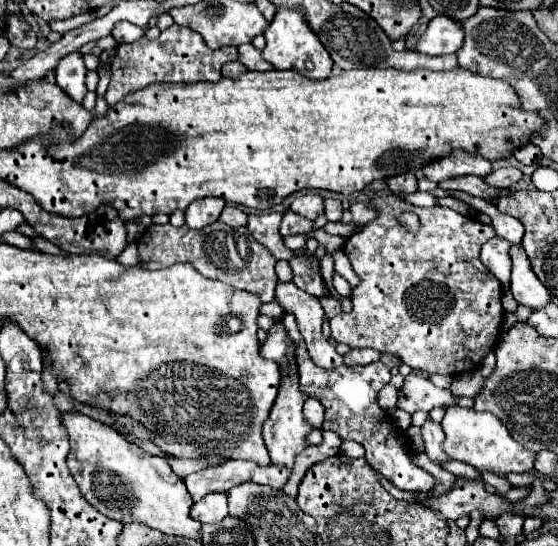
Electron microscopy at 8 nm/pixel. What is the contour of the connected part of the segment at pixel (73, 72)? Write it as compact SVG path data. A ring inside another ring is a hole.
M71 52L67 58L63 58L57 68L57 84L75 100L81 102L83 96L87 94L87 86L85 86L85 64L83 64L83 56L79 52Z

